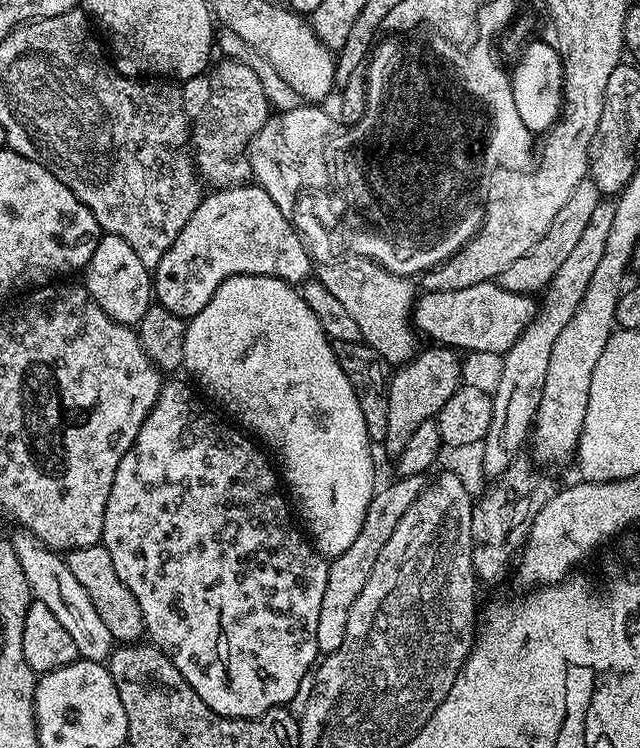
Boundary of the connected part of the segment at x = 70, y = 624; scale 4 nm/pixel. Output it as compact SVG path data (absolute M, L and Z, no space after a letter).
M16 530L16 533L10 536L10 543L18 558L18 566L22 566L22 574L26 574L26 582L33 597L42 601L50 610L50 614L54 614L54 618L62 622L70 638L74 638L74 646L78 646L79 659L104 664L112 655L114 647L110 629L106 627L106 622L102 622L102 618L98 618L98 610L94 610L94 602L90 602L90 594L86 594L82 582L78 582L78 578L70 574L67 559L61 553L47 548L32 533L23 530Z

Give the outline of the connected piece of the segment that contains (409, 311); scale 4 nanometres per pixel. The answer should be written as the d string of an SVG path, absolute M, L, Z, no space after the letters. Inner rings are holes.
M357 256L352 264L344 264L344 268L336 268L336 272L320 268L318 276L319 287L338 298L358 322L361 341L372 347L389 366L405 364L416 355L418 336L410 321L414 316L418 288L407 275L392 273L373 260Z

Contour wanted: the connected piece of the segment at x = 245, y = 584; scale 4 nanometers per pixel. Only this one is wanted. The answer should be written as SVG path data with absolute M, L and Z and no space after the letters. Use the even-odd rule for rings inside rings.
M180 378L169 379L172 380L169 384L168 381L161 383L158 398L149 410L146 422L142 422L142 430L138 430L138 438L134 438L130 450L126 450L122 462L118 462L118 470L114 470L114 486L110 486L110 498L106 502L102 526L102 543L114 562L114 574L118 574L118 578L126 582L126 590L138 598L138 610L142 610L147 639L162 654L166 654L174 666L178 666L182 678L194 686L194 694L198 694L198 698L202 698L202 702L206 702L214 714L231 720L253 720L272 708L291 705L291 700L295 701L298 697L302 678L309 676L317 663L318 613L322 611L322 594L326 594L329 561L316 551L299 527L296 529L292 525L293 513L289 501L282 491L277 469L265 449L239 427L231 423L223 424L203 404L205 401L199 395L196 397L182 381L176 379Z

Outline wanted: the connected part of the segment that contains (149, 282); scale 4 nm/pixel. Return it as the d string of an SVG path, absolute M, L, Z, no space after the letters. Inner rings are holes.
M101 235L88 267L83 269L82 283L94 302L98 302L104 313L119 324L139 324L142 314L146 314L146 310L154 303L153 273L142 266L142 258L134 254L134 246L120 236Z

